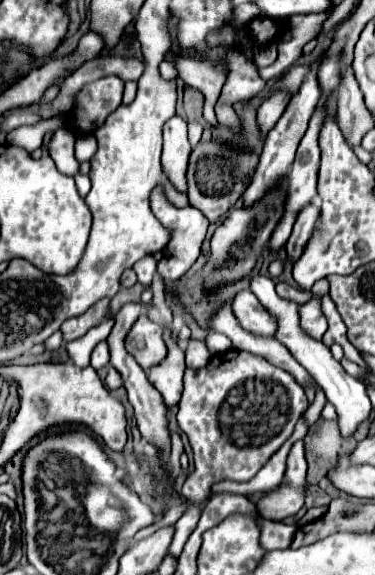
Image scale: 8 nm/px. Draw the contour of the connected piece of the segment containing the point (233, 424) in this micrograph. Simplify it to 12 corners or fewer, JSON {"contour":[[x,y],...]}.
{"contour":[[246,351],[186,369],[192,445],[182,553],[210,487],[250,481],[292,435],[306,393]]}

